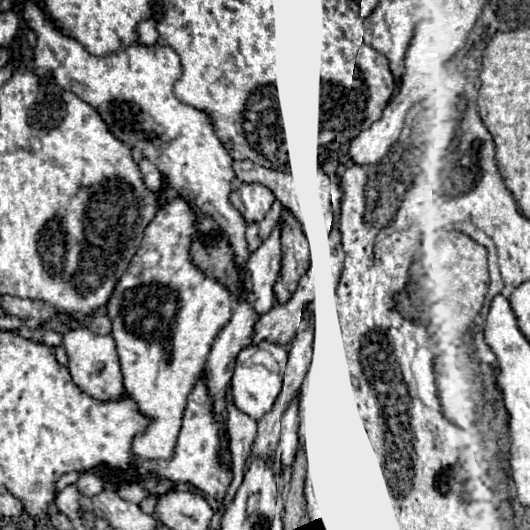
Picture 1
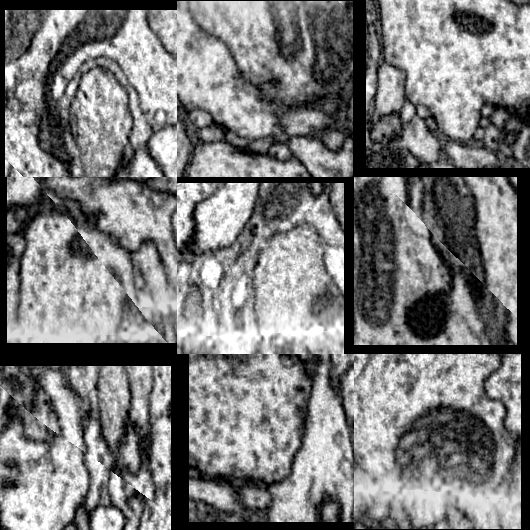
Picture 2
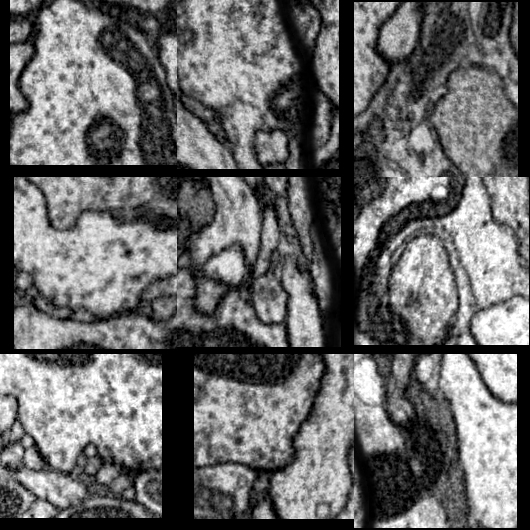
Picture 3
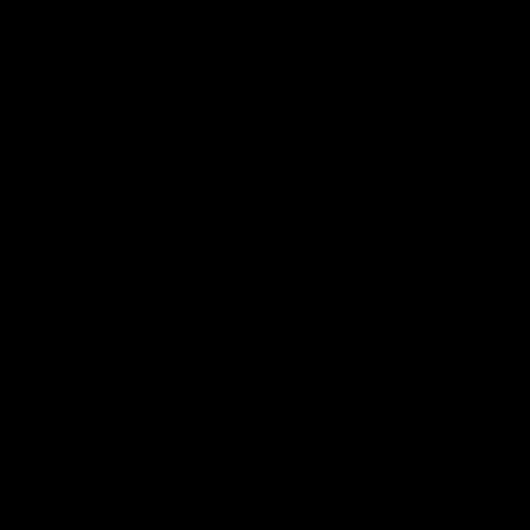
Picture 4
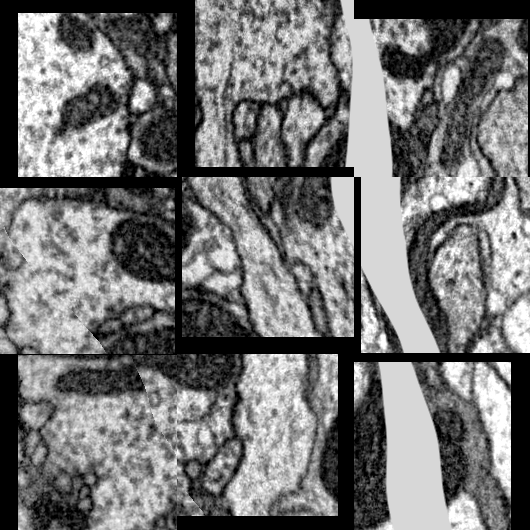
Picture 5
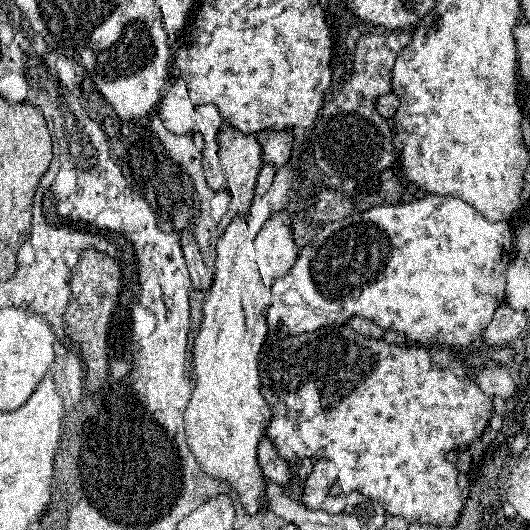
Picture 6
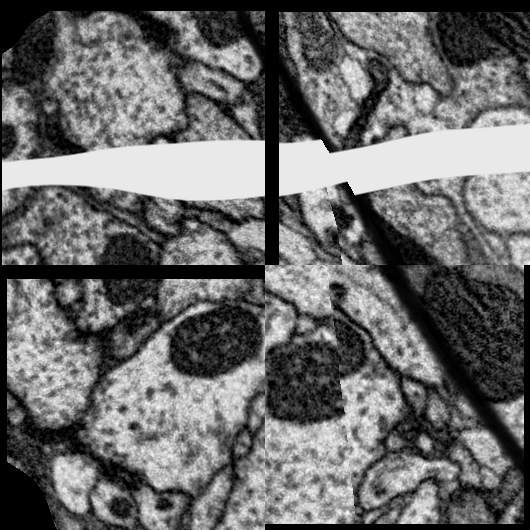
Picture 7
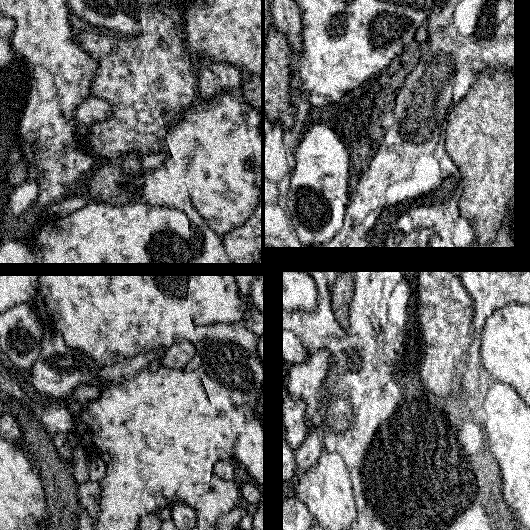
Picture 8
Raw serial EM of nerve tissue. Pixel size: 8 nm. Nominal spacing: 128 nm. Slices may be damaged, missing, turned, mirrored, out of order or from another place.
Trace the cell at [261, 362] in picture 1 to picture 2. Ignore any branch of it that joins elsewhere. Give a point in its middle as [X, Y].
[107, 524]

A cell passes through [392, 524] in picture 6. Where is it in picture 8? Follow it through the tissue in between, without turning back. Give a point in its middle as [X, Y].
[149, 525]

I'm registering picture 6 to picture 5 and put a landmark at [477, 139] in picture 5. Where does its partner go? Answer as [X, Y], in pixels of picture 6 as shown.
[51, 136]

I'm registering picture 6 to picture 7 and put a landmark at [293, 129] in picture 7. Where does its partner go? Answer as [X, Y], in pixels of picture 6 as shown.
[170, 159]

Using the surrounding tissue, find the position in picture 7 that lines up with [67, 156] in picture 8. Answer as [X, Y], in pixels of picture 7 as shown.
[60, 364]

